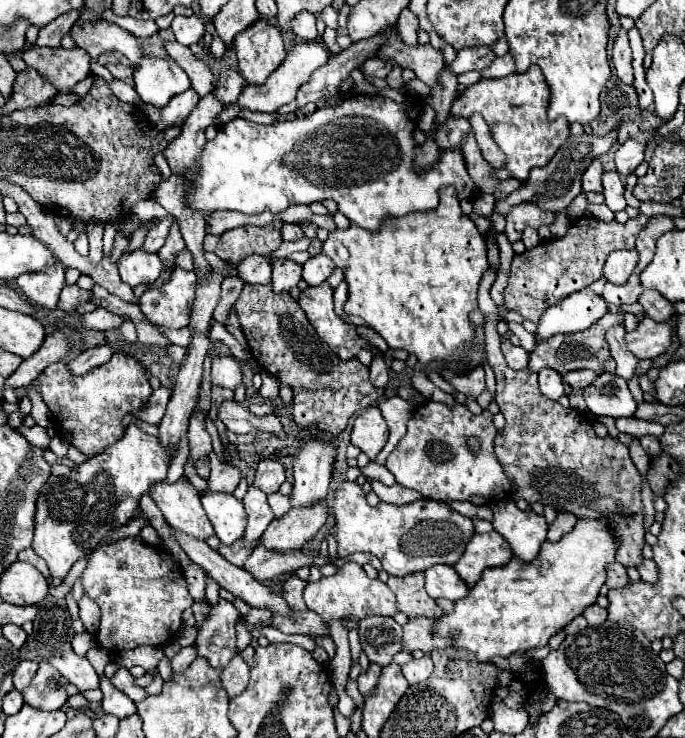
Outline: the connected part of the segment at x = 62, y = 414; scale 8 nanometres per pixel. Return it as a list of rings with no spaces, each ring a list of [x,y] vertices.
[[[114,353],[108,363],[86,375],[74,375],[68,371],[64,361],[52,363],[38,375],[38,379],[32,381],[32,387],[48,405],[60,427],[60,435],[88,457],[98,455],[116,443],[124,435],[122,417],[140,411],[140,405],[148,401],[152,393],[146,367],[124,353]]]

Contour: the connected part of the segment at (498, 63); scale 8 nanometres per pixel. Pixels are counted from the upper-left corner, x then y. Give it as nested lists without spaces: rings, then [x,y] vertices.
[[[504,55],[504,57],[496,57],[494,63],[482,71],[482,77],[486,79],[498,79],[504,75],[514,73],[514,57],[512,55]]]

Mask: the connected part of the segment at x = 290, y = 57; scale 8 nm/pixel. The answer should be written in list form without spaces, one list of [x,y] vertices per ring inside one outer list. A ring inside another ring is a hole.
[[[314,39],[312,43],[302,43],[302,41],[294,43],[294,45],[288,49],[288,55],[286,55],[284,63],[266,79],[266,83],[244,87],[244,89],[242,89],[242,95],[238,97],[238,101],[236,101],[234,105],[230,105],[228,109],[224,109],[224,111],[218,115],[218,123],[228,123],[228,121],[232,121],[234,117],[238,117],[238,111],[242,111],[242,109],[276,113],[282,105],[286,105],[286,103],[290,103],[290,101],[294,99],[298,87],[304,85],[318,67],[326,65],[328,59],[330,59],[330,55],[328,55],[326,47],[322,45],[322,41],[318,41],[318,39]]]

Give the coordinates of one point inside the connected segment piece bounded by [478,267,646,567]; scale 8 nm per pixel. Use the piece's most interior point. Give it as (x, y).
(552, 455)

